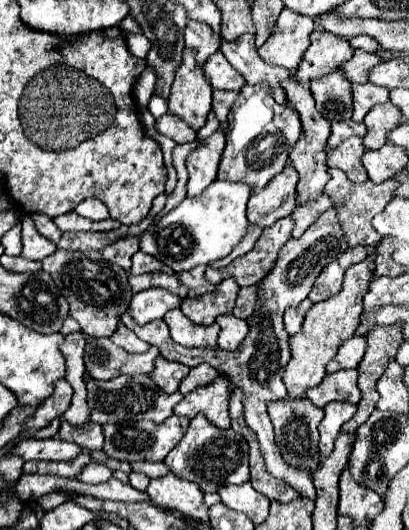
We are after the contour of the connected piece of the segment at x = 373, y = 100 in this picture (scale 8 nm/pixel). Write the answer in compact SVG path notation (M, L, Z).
M364 83L364 85L354 85L352 87L352 101L354 101L354 115L352 119L356 123L360 123L364 119L364 115L380 103L388 101L388 89L386 87L378 87L372 83Z

